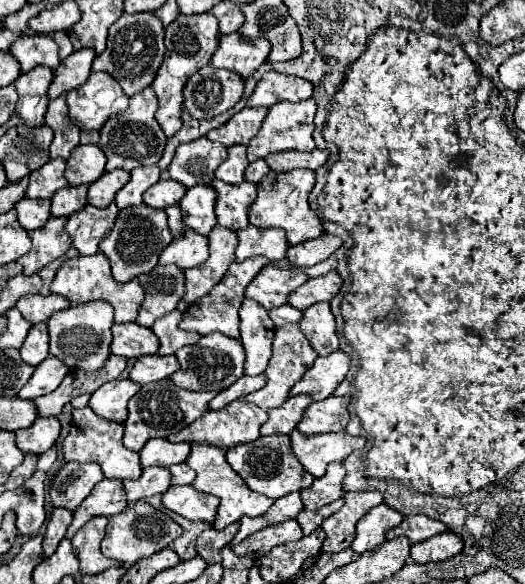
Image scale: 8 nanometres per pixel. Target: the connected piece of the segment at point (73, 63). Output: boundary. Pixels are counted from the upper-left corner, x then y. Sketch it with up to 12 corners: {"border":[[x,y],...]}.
{"border":[[93,49],[71,53],[55,69],[49,99],[89,79]]}

